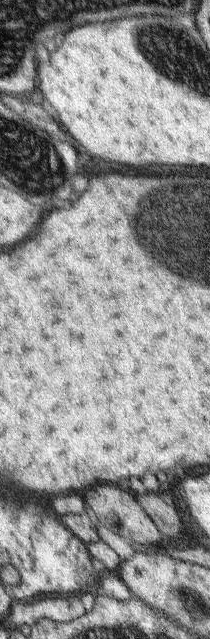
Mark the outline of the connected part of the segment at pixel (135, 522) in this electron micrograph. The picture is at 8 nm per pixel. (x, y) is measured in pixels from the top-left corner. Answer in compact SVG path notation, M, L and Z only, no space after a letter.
M98 486L84 494L91 514L110 529L124 535L129 541L141 544L158 544L162 542L162 533L151 515L139 503L138 496L118 486Z

